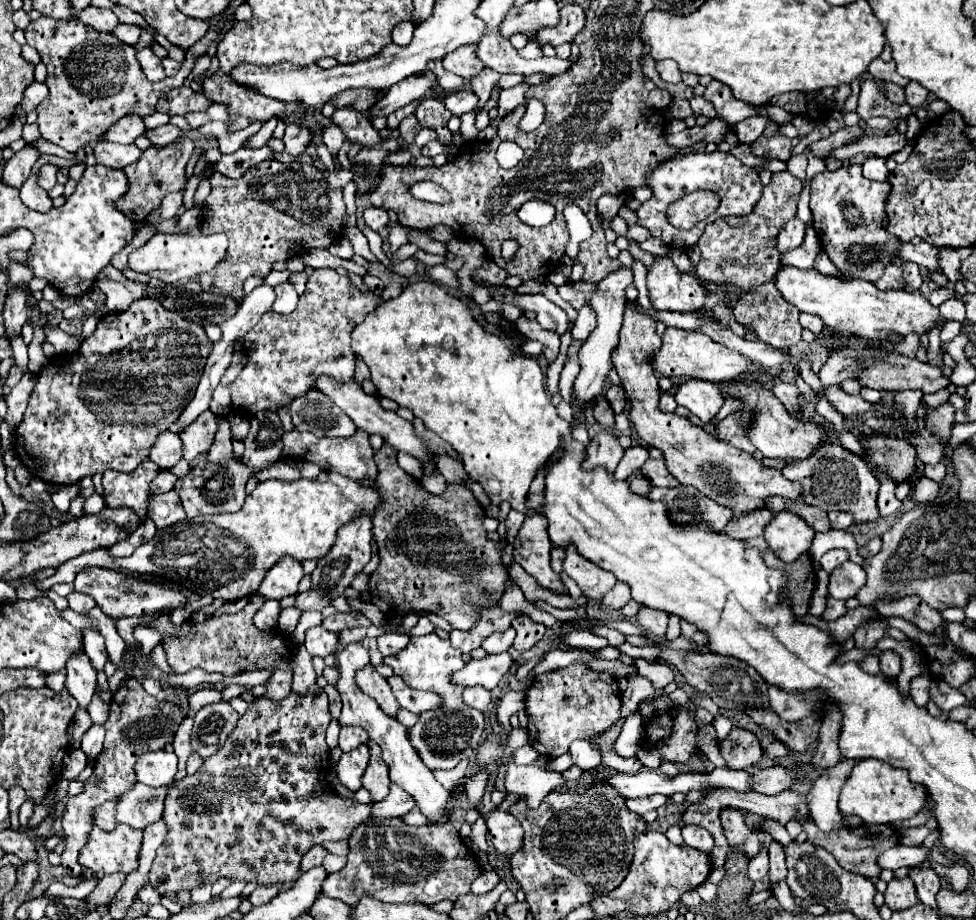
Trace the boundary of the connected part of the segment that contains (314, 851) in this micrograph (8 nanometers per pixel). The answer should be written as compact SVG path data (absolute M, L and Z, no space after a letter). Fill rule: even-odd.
M316 846L316 848L310 848L310 850L308 850L306 854L304 854L304 860L300 862L300 872L308 870L308 868L312 868L312 866L320 866L326 854L328 854L328 852L326 852L326 850L322 848L322 846Z

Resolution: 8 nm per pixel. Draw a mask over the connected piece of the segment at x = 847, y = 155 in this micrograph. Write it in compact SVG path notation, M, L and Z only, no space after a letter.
M864 134L860 140L834 148L828 156L838 158L842 162L850 160L856 154L868 154L868 156L890 156L898 150L902 150L908 144L904 134L884 134L884 136L874 136L874 134Z

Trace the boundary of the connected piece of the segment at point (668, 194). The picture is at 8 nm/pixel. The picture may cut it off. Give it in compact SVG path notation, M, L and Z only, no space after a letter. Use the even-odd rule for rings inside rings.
M718 150L716 152L692 152L692 154L686 154L686 156L678 154L672 160L666 160L664 164L660 164L656 168L656 172L650 174L648 186L652 188L654 196L652 196L652 200L644 202L638 208L638 212L636 212L638 214L638 224L648 228L654 238L664 240L672 250L686 250L686 246L696 244L698 238L704 232L704 226L708 222L714 222L716 218L748 214L754 208L754 204L760 198L760 194L762 194L762 182L758 178L758 170L742 164L736 156L726 154L726 152L718 152ZM696 190L708 190L708 192L718 194L720 196L720 208L712 216L708 216L706 220L698 222L690 230L680 230L680 228L670 226L668 216L666 216L668 206L672 202L680 200L684 194L696 192Z

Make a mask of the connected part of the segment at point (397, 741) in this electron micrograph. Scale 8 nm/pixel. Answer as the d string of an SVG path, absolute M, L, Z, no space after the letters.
M344 648L338 654L338 670L340 670L340 680L336 684L340 696L342 696L342 716L340 716L340 724L342 726L360 726L368 732L370 740L374 740L380 748L382 748L382 758L390 768L390 780L392 784L400 786L402 790L406 790L410 796L414 796L418 808L422 810L422 814L428 818L430 824L438 824L442 818L452 818L454 814L454 794L448 792L446 788L442 788L442 784L434 778L432 770L428 770L418 752L412 748L412 744L408 742L406 736L406 726L402 726L398 720L394 720L392 716L384 714L380 710L380 706L368 698L366 694L360 692L360 688L354 682L354 674L356 670L364 668L370 662L368 652L364 648Z

